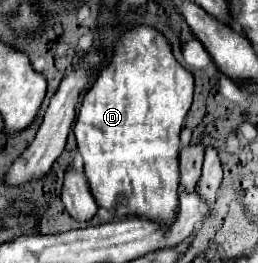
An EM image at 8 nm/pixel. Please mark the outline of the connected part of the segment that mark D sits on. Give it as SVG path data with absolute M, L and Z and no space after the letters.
M147 26L123 34L113 50L111 62L99 70L95 84L83 96L73 126L89 186L87 180L75 172L75 168L69 168L61 200L67 214L83 224L93 220L97 206L103 206L117 216L147 218L167 230L177 220L179 212L179 132L193 100L193 76L173 58L167 38Z

